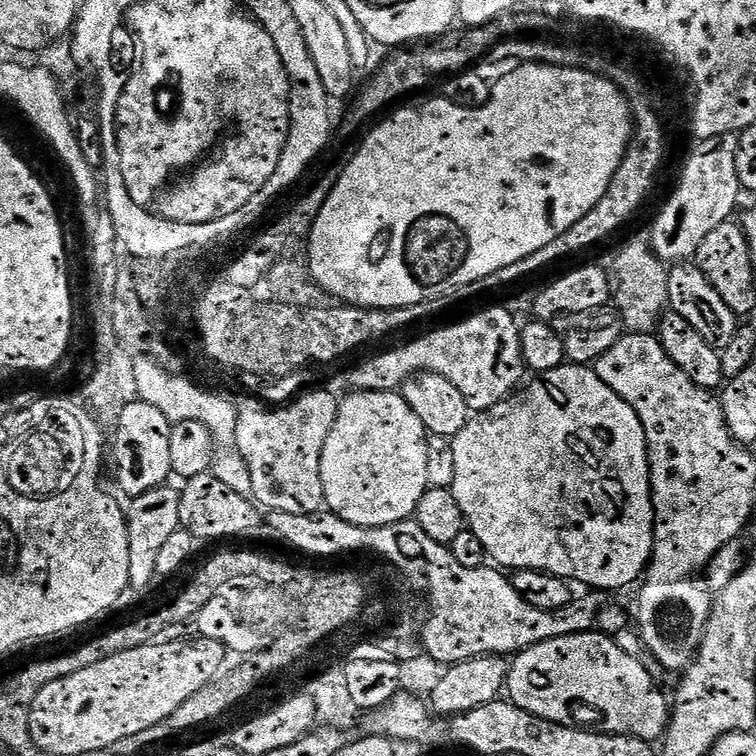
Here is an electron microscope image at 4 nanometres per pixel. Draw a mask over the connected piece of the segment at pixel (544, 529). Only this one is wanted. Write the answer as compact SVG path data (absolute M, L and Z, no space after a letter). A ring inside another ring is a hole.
M564 362L559 368L550 369L536 379L529 388L521 387L511 398L492 408L483 409L476 414L480 416L473 415L468 425L451 437L453 480L450 487L454 498L458 498L458 506L462 506L470 532L480 538L501 569L548 572L552 576L559 576L561 580L577 580L592 588L624 588L645 575L658 540L658 517L650 467L650 437L634 406L623 400L591 367Z

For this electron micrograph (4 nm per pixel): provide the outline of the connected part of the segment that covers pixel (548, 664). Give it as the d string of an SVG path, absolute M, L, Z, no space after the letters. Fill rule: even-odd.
M599 630L550 638L533 648L519 653L508 669L506 696L522 711L557 724L571 723L570 716L582 726L598 726L605 735L637 736L639 740L656 742L667 733L670 725L670 700L664 697L648 668L636 656L623 652L613 637Z

